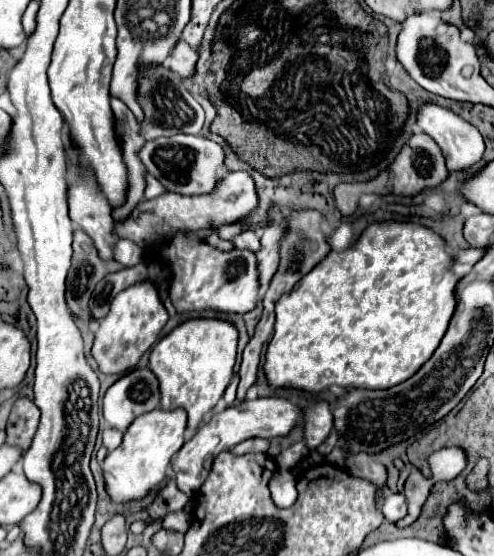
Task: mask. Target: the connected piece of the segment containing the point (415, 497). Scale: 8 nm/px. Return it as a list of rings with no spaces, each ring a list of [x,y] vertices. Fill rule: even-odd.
[[[417,469],[411,471],[405,481],[405,497],[407,505],[423,505],[423,491],[429,491],[429,479],[425,479]]]

